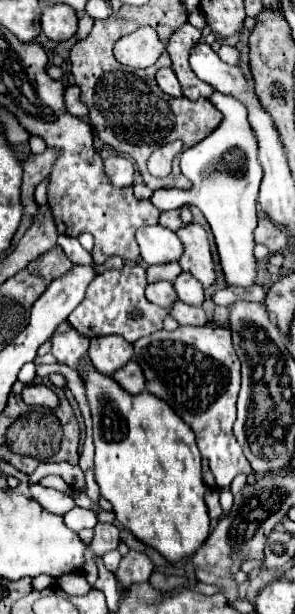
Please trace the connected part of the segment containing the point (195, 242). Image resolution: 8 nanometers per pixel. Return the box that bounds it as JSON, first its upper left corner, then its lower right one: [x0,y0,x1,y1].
[178,222,216,288]

